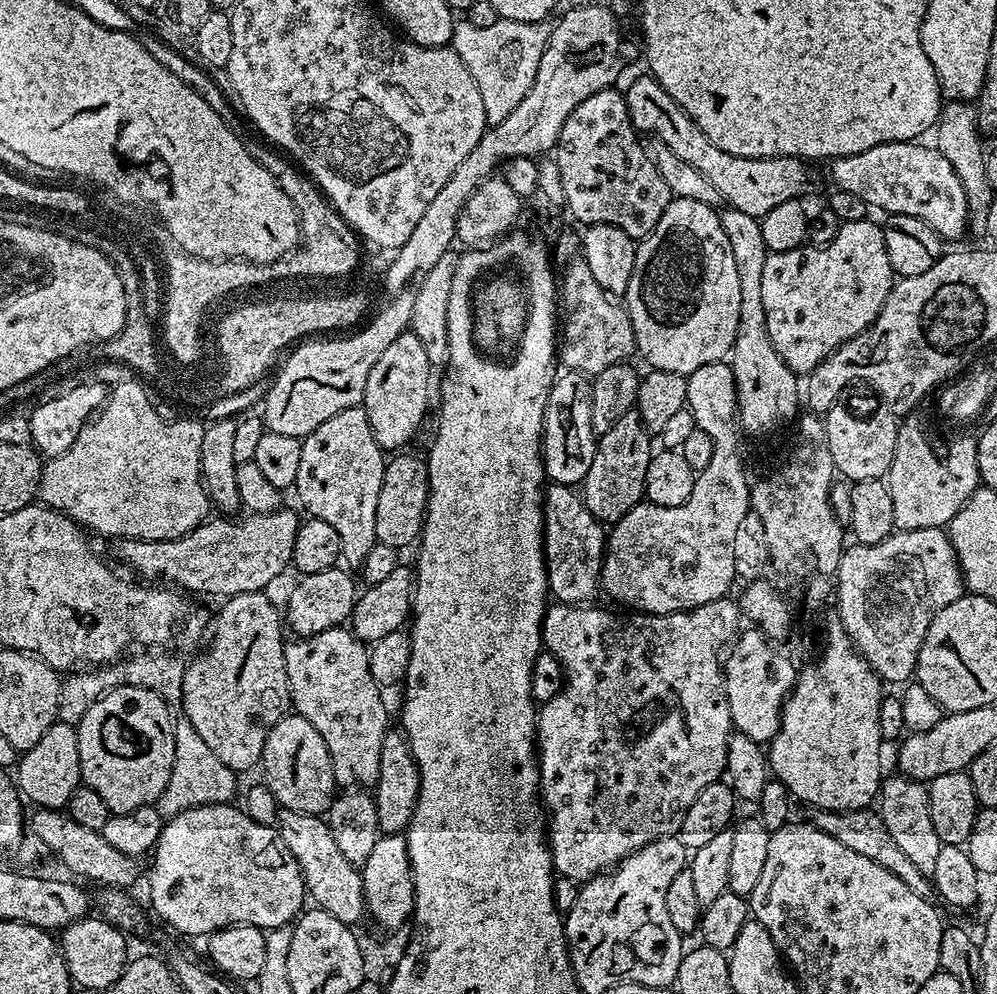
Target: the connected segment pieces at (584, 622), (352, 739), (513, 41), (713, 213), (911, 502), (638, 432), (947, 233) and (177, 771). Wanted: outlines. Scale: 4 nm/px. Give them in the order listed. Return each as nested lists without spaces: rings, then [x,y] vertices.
[[[732,598],[706,602],[706,606],[692,608],[689,612],[671,612],[654,616],[651,614],[628,614],[615,616],[604,608],[553,603],[545,611],[542,644],[564,669],[564,682],[560,693],[550,702],[539,705],[536,713],[536,746],[540,765],[540,794],[546,813],[548,849],[552,851],[552,867],[568,880],[583,882],[607,873],[626,859],[630,853],[655,840],[672,838],[680,831],[680,823],[690,810],[690,802],[698,798],[706,786],[717,783],[724,776],[728,739],[734,731],[730,718],[730,706],[724,693],[722,653],[737,639],[741,631],[742,612]]]
[[[344,626],[322,630],[322,634],[296,638],[293,641],[293,644],[292,641],[285,643],[284,657],[291,707],[295,715],[306,718],[306,722],[310,722],[310,726],[314,726],[314,730],[322,734],[322,742],[326,742],[326,750],[330,754],[334,778],[341,789],[360,790],[365,786],[375,785],[378,762],[382,758],[382,738],[389,731],[390,724],[384,700],[380,697],[382,689],[370,674],[368,648]]]
[[[467,18],[461,19],[453,27],[450,47],[462,58],[466,70],[474,78],[478,86],[478,94],[482,94],[482,106],[489,125],[502,122],[522,98],[526,98],[526,90],[534,82],[534,74],[538,74],[538,62],[542,62],[542,50],[546,50],[546,42],[550,28],[547,23],[527,24],[513,20],[499,20],[494,26],[474,26]]]
[[[673,198],[668,203],[662,218],[658,218],[658,226],[654,226],[654,230],[650,230],[650,234],[636,245],[636,261],[634,262],[634,270],[630,274],[630,282],[626,293],[627,300],[626,311],[632,323],[634,338],[636,339],[635,351],[637,353],[641,352],[644,355],[645,362],[652,364],[648,366],[651,366],[655,371],[670,372],[677,377],[686,378],[694,370],[698,370],[698,366],[719,364],[731,353],[732,344],[735,342],[735,334],[738,330],[741,295],[739,293],[737,267],[734,266],[734,256],[731,253],[730,242],[727,241],[717,209],[711,208],[706,202],[694,202],[690,198],[682,198],[681,200]]]
[[[901,423],[897,427],[894,458],[890,462],[890,470],[886,477],[886,487],[892,503],[892,523],[897,529],[944,528],[954,518],[954,514],[958,514],[963,504],[976,493],[981,484],[976,446],[971,439],[958,441],[956,448],[950,449],[948,457],[943,460],[932,449],[931,442],[924,437],[924,432],[918,425]]]
[[[635,411],[622,414],[606,434],[598,437],[594,462],[590,462],[590,470],[582,481],[584,504],[594,519],[611,526],[645,499],[646,470],[654,455],[654,444],[652,448],[648,439],[650,433]]]
[[[924,142],[879,144],[870,150],[862,150],[862,154],[833,159],[830,164],[833,185],[842,190],[850,190],[850,194],[858,194],[862,202],[866,202],[873,209],[881,208],[884,214],[913,216],[934,229],[937,236],[945,241],[956,240],[964,232],[964,223],[970,220],[968,200],[964,196],[960,179],[954,174],[954,168],[950,166],[950,162],[946,162],[946,158],[942,158],[942,154],[937,152],[935,147],[928,145],[927,148],[920,143]]]
[[[180,714],[174,720],[174,766],[170,770],[170,782],[166,782],[166,790],[157,798],[155,808],[160,815],[171,818],[185,812],[188,808],[197,808],[203,804],[226,804],[236,792],[237,773],[221,762],[218,754],[202,742],[198,730],[190,726],[190,718]]]

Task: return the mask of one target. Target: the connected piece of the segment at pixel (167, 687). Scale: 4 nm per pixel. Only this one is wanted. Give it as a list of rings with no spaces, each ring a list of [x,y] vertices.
[[[144,650],[141,652],[144,652],[141,656],[129,655],[127,658],[121,658],[111,664],[92,666],[87,670],[76,670],[65,675],[60,685],[60,697],[56,711],[59,723],[73,726],[79,724],[80,719],[86,714],[86,710],[90,710],[90,706],[94,706],[94,702],[101,700],[107,692],[112,692],[115,688],[125,688],[128,684],[135,688],[145,688],[156,692],[163,700],[168,701],[169,709],[179,709],[181,707],[185,661],[180,661],[176,656],[167,656],[164,653],[167,651],[164,650]]]

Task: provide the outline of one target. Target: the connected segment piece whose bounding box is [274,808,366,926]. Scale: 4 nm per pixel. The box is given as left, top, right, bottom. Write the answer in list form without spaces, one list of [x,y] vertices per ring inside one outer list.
[[[281,808],[274,827],[279,832],[282,842],[290,846],[290,854],[294,854],[302,870],[304,886],[311,903],[315,907],[326,910],[326,914],[334,914],[338,922],[349,926],[356,926],[360,919],[365,919],[361,869],[355,864],[346,862],[342,850],[338,850],[334,842],[334,834],[330,834],[327,819],[307,816],[289,808]]]

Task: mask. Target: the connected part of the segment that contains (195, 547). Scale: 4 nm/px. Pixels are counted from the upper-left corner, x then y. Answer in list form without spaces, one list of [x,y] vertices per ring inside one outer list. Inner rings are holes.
[[[287,506],[281,507],[270,514],[248,514],[245,520],[236,518],[220,518],[224,520],[205,519],[193,532],[179,536],[177,540],[133,540],[120,538],[115,541],[116,556],[132,572],[141,576],[141,581],[152,586],[176,585],[192,592],[209,592],[212,596],[227,598],[246,594],[247,592],[263,592],[271,580],[276,580],[292,564],[294,554],[294,538],[302,523],[301,517],[296,517]]]

